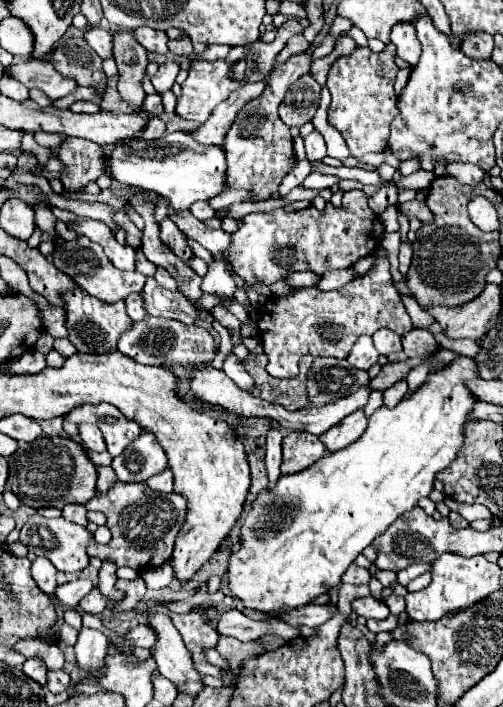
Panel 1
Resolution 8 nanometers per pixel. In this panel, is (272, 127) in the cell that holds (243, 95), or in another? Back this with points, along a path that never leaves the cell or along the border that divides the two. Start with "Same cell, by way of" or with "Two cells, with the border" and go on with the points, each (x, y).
Two cells, with the border (223, 146), (227, 132), (230, 130), (230, 127), (233, 127), (238, 113), (251, 100), (257, 99), (266, 90), (269, 75)

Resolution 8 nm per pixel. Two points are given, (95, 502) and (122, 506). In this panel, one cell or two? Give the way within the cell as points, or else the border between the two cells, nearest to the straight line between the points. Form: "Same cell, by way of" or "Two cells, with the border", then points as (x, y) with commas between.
Same cell, by way of (108, 506)

